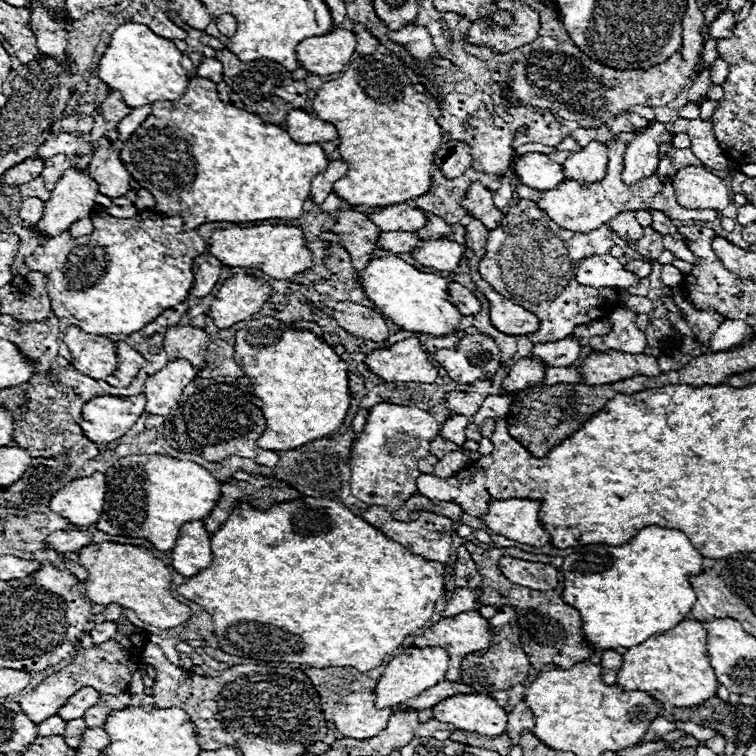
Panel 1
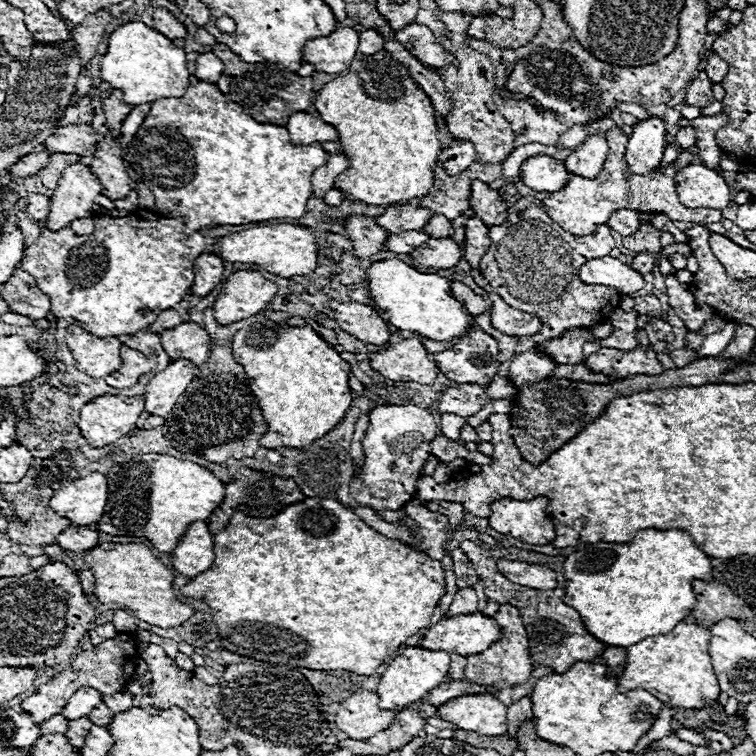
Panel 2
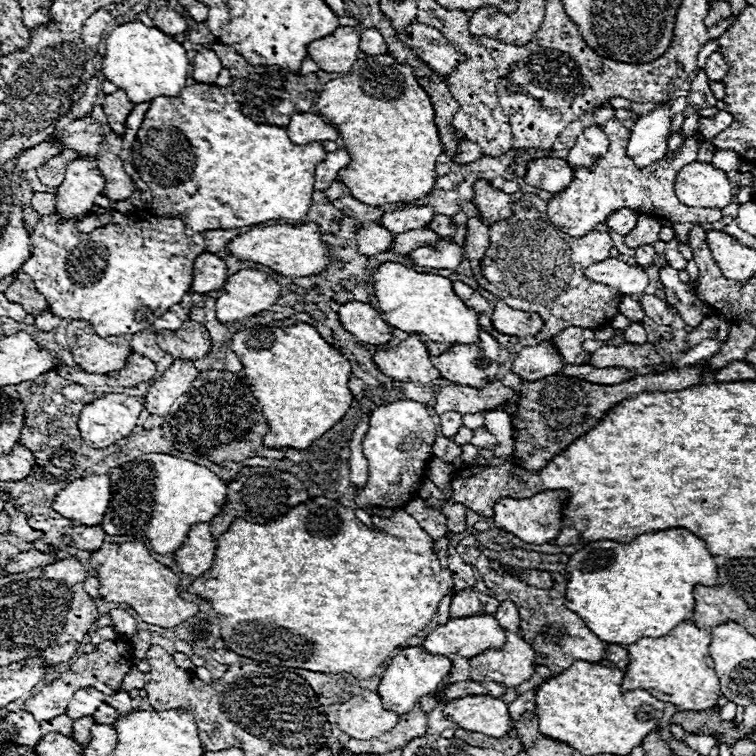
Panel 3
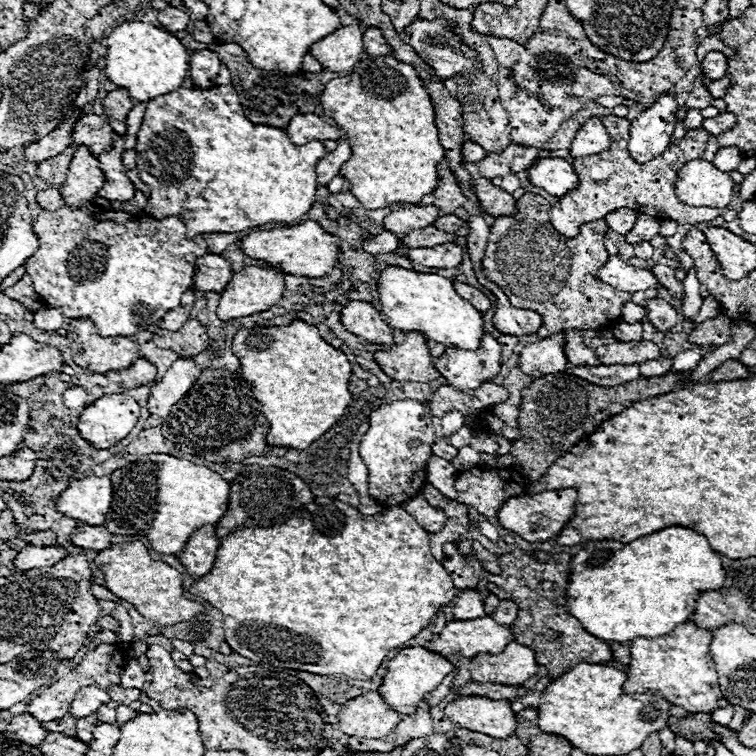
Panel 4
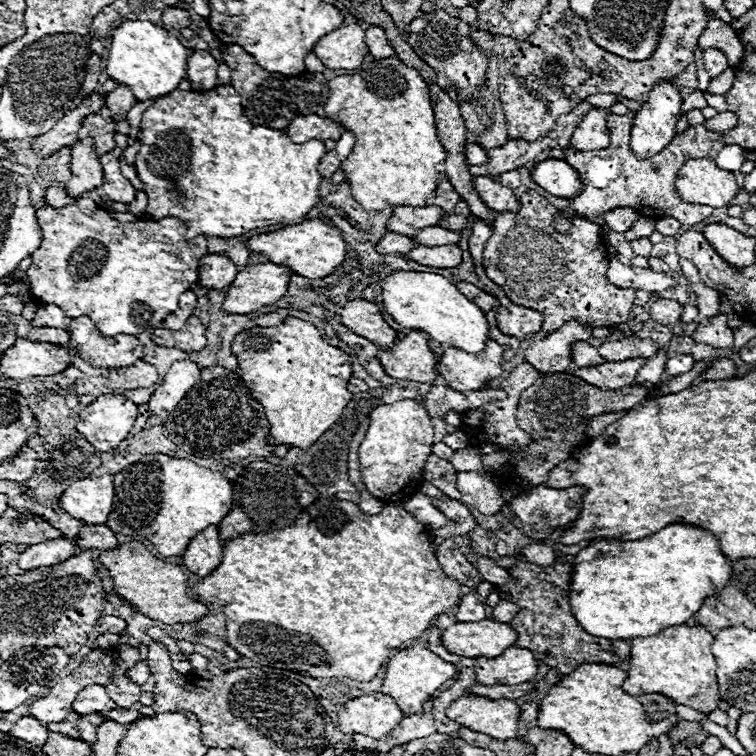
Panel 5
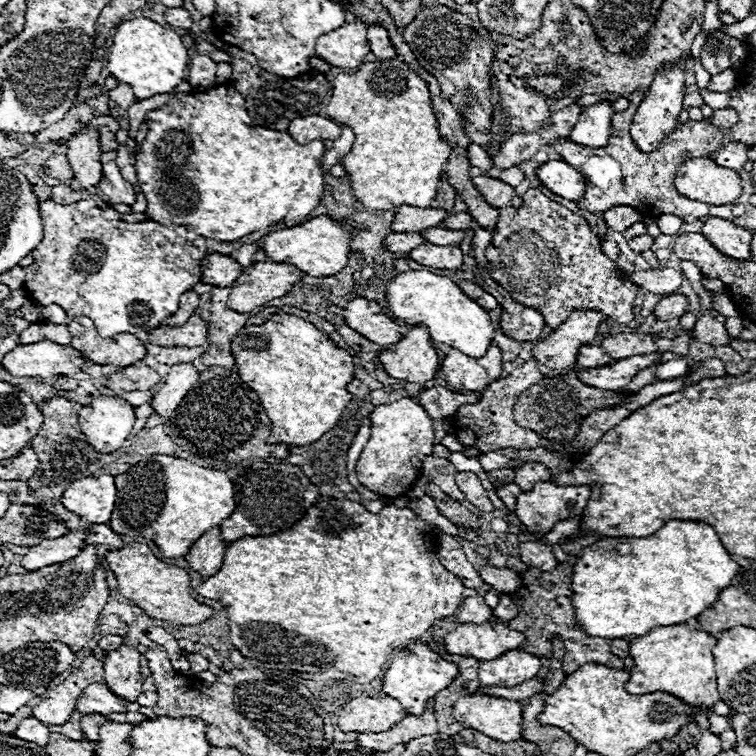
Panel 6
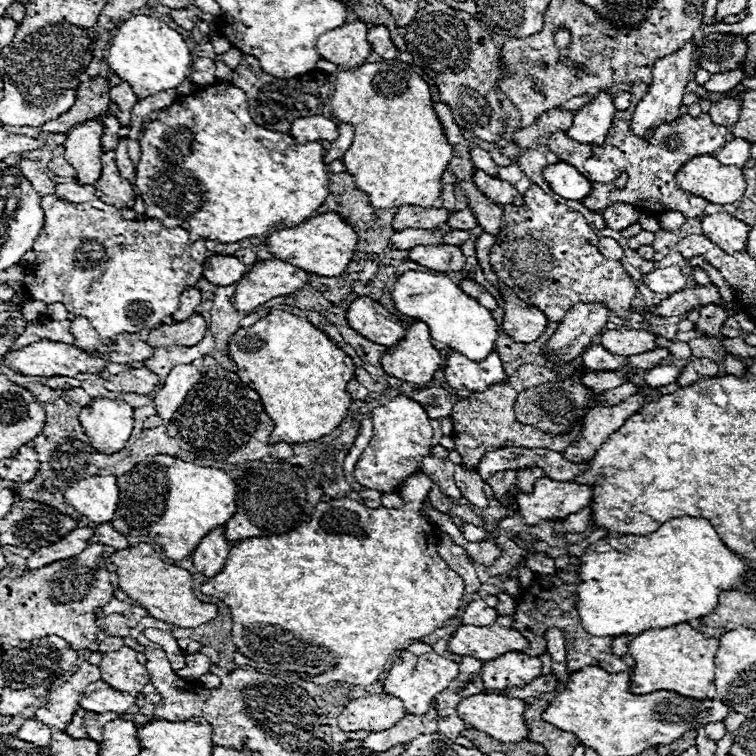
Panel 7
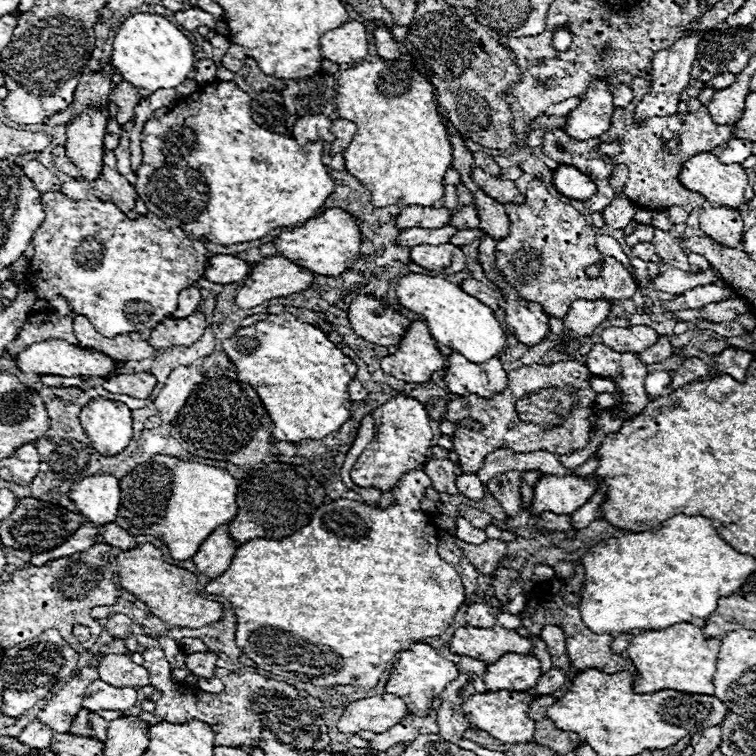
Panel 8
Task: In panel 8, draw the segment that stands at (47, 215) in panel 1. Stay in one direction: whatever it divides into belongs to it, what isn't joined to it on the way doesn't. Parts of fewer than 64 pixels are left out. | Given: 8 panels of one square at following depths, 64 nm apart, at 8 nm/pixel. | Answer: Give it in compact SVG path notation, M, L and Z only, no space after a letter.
M90 108L68 124L66 156L74 166L80 168L82 178L88 182L96 180L102 172L102 140L106 136L106 122L108 110Z

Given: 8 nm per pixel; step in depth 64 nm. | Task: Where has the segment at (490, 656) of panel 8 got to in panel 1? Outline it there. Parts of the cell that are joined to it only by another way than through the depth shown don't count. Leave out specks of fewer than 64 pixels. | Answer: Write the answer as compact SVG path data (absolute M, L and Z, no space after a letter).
M462 612L452 618L442 618L424 634L414 638L414 646L444 648L450 656L466 656L490 644L488 620L480 612Z

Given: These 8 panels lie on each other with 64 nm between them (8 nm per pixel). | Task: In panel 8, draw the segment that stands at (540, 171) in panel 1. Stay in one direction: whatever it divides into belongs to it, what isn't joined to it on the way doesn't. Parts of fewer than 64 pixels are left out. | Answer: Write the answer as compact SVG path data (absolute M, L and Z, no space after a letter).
M560 164L552 172L552 184L562 196L574 200L588 200L596 192L596 184L586 174L578 172L578 168L568 164Z

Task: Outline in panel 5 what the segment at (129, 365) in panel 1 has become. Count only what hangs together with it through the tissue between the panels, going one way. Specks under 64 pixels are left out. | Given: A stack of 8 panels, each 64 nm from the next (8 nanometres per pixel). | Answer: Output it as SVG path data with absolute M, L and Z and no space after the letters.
M138 360L136 364L128 366L128 368L118 368L118 370L110 370L108 376L118 388L122 390L132 390L132 388L150 388L154 384L158 384L158 372L156 366Z

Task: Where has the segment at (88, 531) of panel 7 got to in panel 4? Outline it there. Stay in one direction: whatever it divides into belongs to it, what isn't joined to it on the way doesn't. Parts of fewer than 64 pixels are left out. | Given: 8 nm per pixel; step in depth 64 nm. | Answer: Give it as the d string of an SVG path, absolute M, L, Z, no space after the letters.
M26 546L24 550L18 552L16 560L14 560L14 568L18 572L26 572L32 568L44 568L44 566L54 566L56 562L60 562L62 558L66 558L66 550L60 546L50 546L50 548L34 548L34 546Z

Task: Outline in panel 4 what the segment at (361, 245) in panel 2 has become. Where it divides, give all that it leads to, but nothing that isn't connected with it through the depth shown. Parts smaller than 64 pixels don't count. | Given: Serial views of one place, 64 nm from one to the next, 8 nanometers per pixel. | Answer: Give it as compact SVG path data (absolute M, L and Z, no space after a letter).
M382 230L378 232L376 236L368 236L362 240L362 248L368 252L368 254L386 254L386 252L396 252L400 248L400 238L394 236L392 232L388 230Z

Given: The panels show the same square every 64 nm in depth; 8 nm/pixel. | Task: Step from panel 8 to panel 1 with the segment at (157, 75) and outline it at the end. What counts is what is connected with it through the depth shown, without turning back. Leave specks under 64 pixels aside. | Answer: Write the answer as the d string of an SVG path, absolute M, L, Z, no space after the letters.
M128 22L114 30L106 52L100 58L98 76L110 90L118 90L130 108L140 108L158 100L178 100L188 86L188 74L182 68L180 58L182 52L172 40L154 34L144 24Z

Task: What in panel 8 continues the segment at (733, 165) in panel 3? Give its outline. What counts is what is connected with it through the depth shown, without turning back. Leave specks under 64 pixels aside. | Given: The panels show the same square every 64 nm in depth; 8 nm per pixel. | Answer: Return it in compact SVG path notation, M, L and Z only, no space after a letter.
M732 138L720 152L718 158L724 164L742 164L748 156L752 154L752 142L750 140L740 140L740 138Z

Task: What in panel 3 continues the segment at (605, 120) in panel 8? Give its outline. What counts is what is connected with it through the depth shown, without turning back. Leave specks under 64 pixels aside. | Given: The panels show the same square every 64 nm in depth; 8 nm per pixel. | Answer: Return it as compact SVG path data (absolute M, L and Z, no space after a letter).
M592 126L586 128L582 136L578 136L576 146L570 148L570 154L566 158L570 168L590 168L600 156L608 152L608 138L602 128Z

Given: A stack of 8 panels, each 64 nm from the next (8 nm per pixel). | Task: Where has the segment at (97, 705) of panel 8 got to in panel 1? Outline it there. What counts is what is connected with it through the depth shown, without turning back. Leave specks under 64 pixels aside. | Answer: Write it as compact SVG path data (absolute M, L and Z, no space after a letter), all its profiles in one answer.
M80 688L74 696L70 696L70 700L58 710L58 716L62 720L76 720L82 718L86 714L86 710L94 704L98 704L100 694L94 692L94 688Z

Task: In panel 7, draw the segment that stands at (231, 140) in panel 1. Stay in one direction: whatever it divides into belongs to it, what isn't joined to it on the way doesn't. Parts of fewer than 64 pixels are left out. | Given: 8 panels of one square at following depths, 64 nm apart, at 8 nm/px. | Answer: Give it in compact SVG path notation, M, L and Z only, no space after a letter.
M230 82L214 84L190 96L176 98L170 108L160 110L156 120L146 124L140 148L142 154L136 164L134 186L146 204L146 216L160 220L166 228L180 226L200 238L232 244L248 236L262 236L276 224L287 228L298 226L326 200L328 168L322 160L322 144L296 144L288 134L266 130L254 124L254 120L250 122L248 98Z

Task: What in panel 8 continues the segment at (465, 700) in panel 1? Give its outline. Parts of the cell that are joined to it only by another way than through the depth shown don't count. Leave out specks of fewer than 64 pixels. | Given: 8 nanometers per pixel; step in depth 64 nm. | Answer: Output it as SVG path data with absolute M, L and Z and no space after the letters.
M508 690L484 692L482 696L470 696L470 700L464 702L462 714L466 716L466 720L470 720L474 728L488 732L500 742L524 744L524 742L532 742L532 732L534 732L534 722L526 716L530 702L532 702L532 696L524 692L508 692Z

